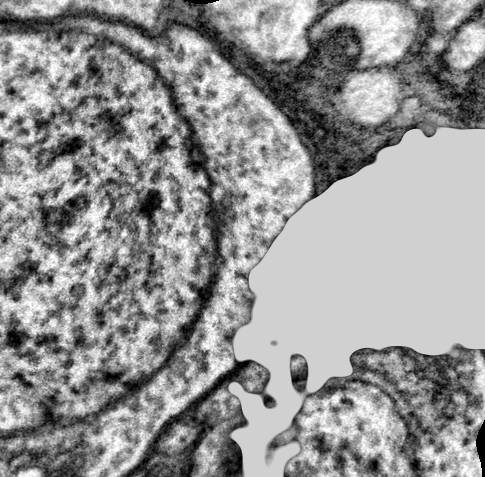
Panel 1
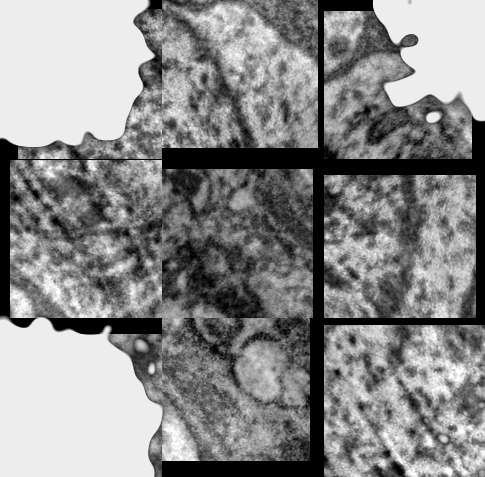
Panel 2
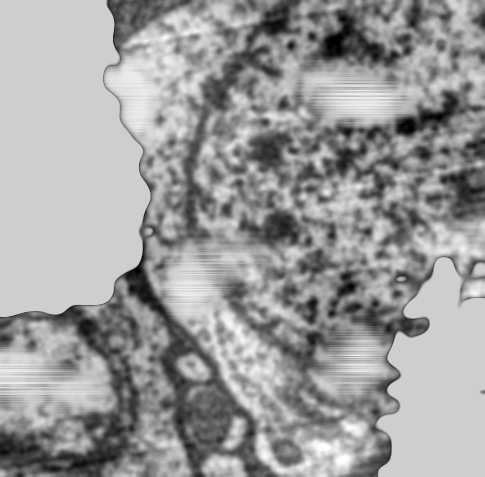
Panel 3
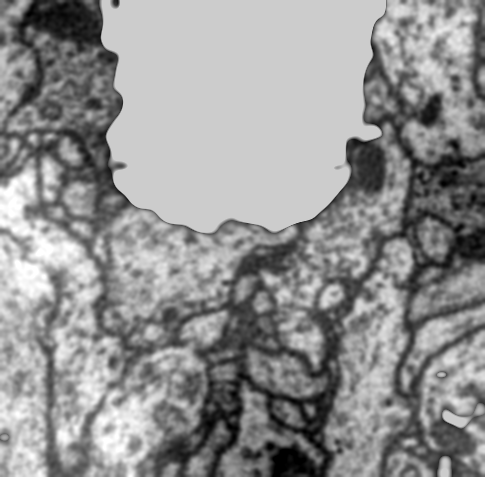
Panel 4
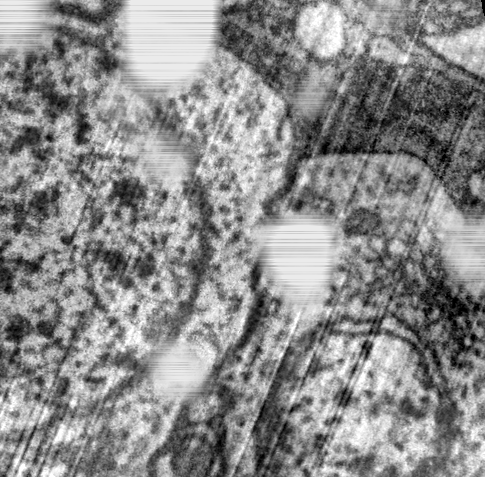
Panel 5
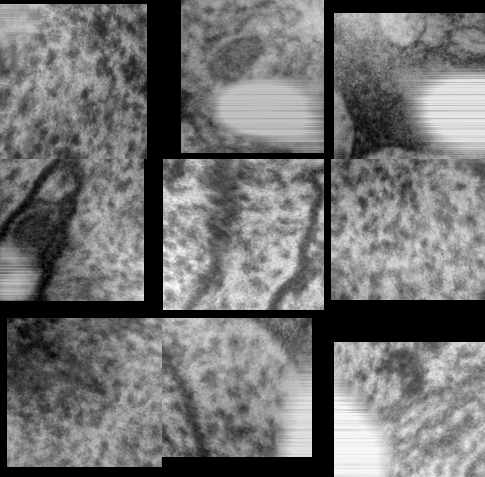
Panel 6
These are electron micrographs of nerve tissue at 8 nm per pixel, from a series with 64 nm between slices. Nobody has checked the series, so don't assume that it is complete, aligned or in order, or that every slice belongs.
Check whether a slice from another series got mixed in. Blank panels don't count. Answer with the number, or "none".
4

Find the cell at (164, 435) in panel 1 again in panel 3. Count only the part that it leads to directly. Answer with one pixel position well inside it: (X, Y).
(191, 366)

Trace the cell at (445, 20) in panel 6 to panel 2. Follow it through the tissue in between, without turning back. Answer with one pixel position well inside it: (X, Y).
(294, 384)

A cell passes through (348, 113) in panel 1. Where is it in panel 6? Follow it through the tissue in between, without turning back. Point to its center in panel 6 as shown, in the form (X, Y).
(400, 19)

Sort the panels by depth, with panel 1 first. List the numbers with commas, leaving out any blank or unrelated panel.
1, 5, 3, 2, 6

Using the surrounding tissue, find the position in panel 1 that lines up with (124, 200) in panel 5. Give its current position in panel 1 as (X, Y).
(144, 209)

